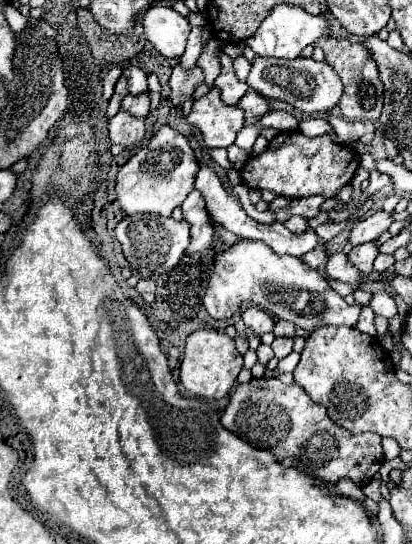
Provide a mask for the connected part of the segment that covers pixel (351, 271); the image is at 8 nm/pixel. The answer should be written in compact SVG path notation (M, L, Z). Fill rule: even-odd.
M335 252L335 254L329 254L327 256L327 262L325 262L325 272L329 278L337 278L337 280L343 280L343 282L349 282L353 286L359 286L361 282L365 280L379 280L381 274L379 272L371 272L367 276L363 276L357 268L351 266L351 262L347 260L347 256L343 252Z

